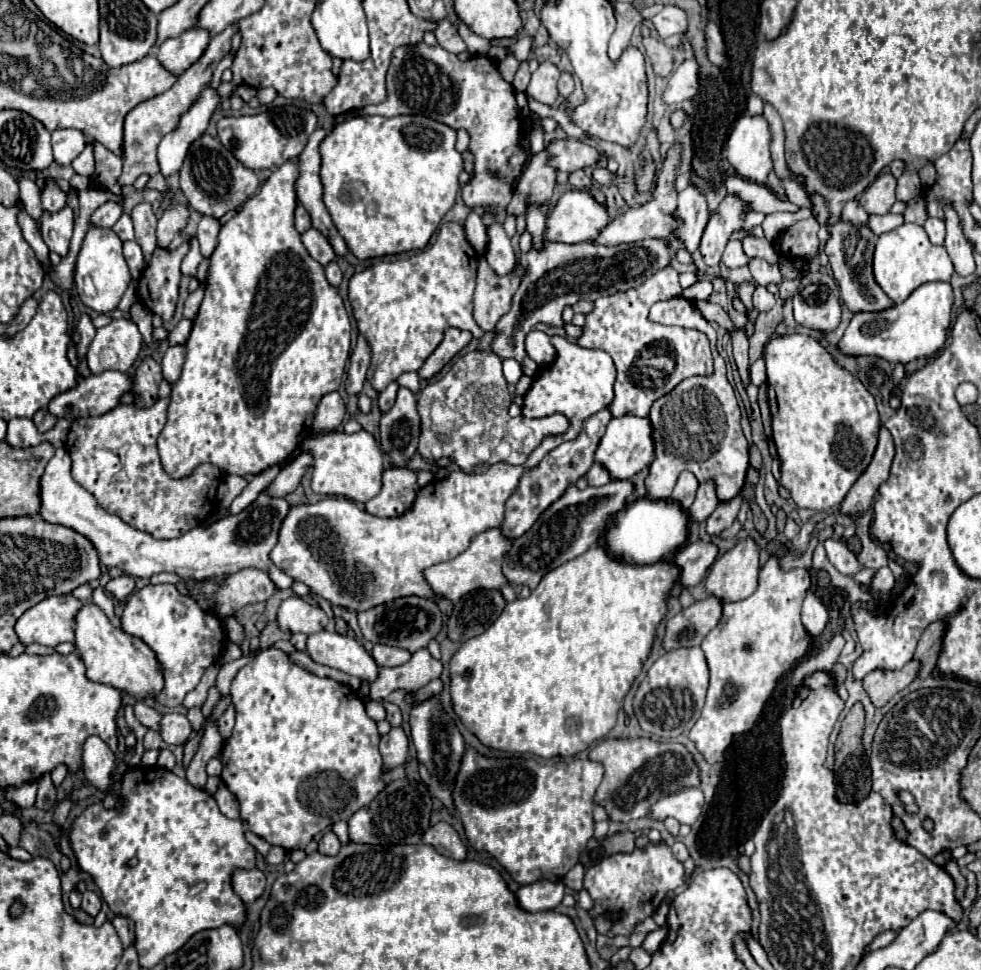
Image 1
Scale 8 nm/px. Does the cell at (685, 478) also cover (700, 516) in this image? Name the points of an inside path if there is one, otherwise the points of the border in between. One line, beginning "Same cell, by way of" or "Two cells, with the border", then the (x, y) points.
Two cells, with the border (686, 512), (689, 510), (689, 507), (691, 507), (691, 505), (695, 502), (695, 497), (700, 484)

